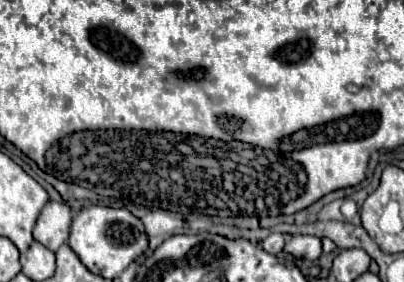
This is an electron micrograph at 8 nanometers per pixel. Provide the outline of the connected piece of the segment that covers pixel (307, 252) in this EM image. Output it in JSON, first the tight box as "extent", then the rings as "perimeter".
{"extent":[285,235,321,261],"perimeter":[[[291,235],[287,237],[285,251],[291,253],[293,257],[315,261],[321,255],[321,239],[313,235]]]}

